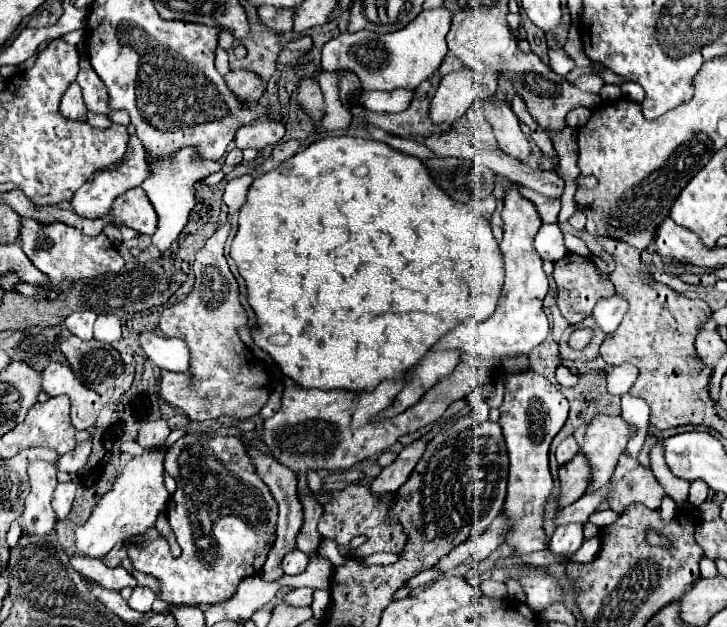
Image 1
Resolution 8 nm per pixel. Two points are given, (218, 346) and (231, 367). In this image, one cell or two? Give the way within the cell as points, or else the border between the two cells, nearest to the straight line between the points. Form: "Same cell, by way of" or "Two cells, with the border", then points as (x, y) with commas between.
Same cell, by way of (223, 357)

